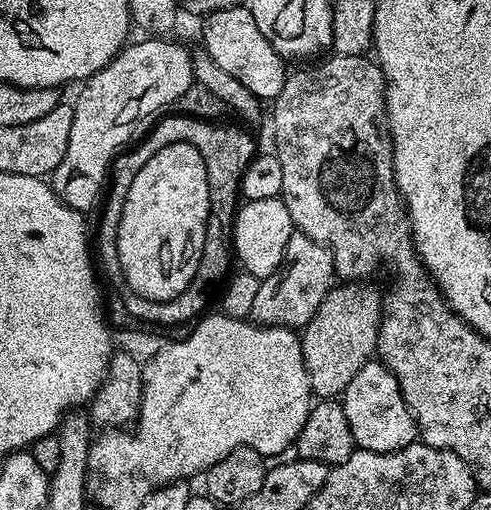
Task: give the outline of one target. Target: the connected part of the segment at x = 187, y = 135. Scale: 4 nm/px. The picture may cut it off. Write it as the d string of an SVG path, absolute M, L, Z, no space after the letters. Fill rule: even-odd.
M178 112L168 114L171 114L168 118L160 117L158 119L160 122L139 143L136 141L134 145L124 149L116 157L113 169L109 174L109 191L111 190L111 195L108 198L106 195L105 205L102 207L102 210L104 210L103 219L99 222L99 250L97 246L97 258L98 261L99 258L103 261L103 270L107 273L108 280L115 286L122 287L124 285L123 269L119 263L119 253L117 252L117 228L121 220L121 212L125 208L125 196L129 192L129 184L133 184L133 176L137 176L137 172L141 172L142 166L151 157L157 152L161 152L161 148L165 148L169 144L177 144L178 142L193 144L193 148L197 148L201 152L201 156L205 160L207 175L212 180L219 180L219 178L238 180L242 178L245 168L251 163L251 159L257 153L257 147L255 147L254 140L251 139L250 132L242 130L239 126L230 126L229 123L225 122L226 120L208 120L196 117L193 114Z

